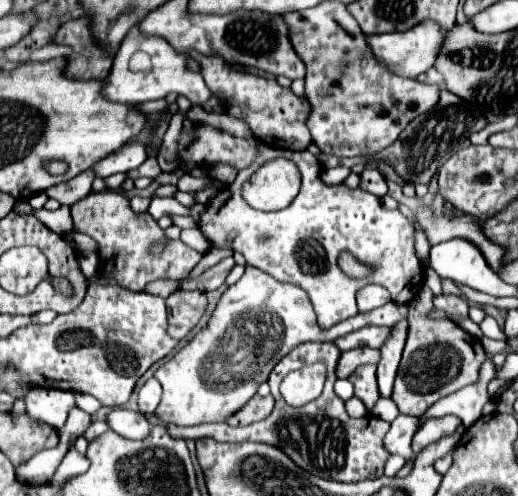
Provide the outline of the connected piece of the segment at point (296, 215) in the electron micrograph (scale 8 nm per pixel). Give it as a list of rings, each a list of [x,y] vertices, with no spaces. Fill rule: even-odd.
[[[261,146],[261,156],[249,168],[241,170],[233,184],[221,188],[221,192],[207,204],[207,210],[199,218],[199,230],[213,246],[223,246],[229,232],[235,232],[233,250],[241,252],[247,264],[271,274],[279,282],[291,282],[309,294],[321,326],[329,328],[357,314],[355,294],[367,284],[385,286],[391,292],[393,302],[407,304],[421,284],[421,264],[413,248],[413,226],[399,210],[385,210],[381,200],[361,188],[347,188],[345,184],[327,186],[319,178],[319,162],[307,152],[293,152],[281,148]],[[273,158],[287,158],[297,164],[301,172],[301,190],[297,198],[283,210],[259,212],[251,208],[243,196],[241,186],[261,164]],[[341,250],[349,250],[361,260],[375,266],[375,272],[367,278],[353,280],[337,268],[337,256]]]

